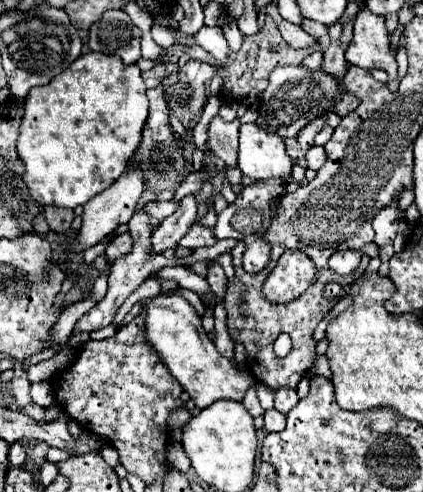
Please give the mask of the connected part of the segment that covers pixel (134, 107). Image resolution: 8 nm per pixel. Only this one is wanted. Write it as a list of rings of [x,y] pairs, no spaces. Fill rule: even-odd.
[[[89,51],[85,55],[81,55],[79,59],[75,59],[67,69],[63,69],[63,73],[59,73],[59,77],[53,77],[51,83],[43,85],[43,87],[35,87],[31,89],[31,93],[25,99],[25,113],[21,119],[21,135],[17,139],[17,153],[19,157],[25,161],[25,173],[23,179],[29,187],[31,197],[39,203],[39,205],[57,205],[57,207],[67,207],[67,209],[75,209],[77,205],[85,205],[91,197],[95,197],[97,193],[105,191],[109,185],[113,185],[117,181],[119,175],[125,173],[127,161],[131,159],[133,151],[137,149],[139,141],[141,141],[141,129],[145,125],[147,119],[147,97],[145,97],[145,81],[141,77],[141,69],[137,65],[123,65],[123,61],[119,61],[119,57],[111,57],[105,53],[95,53]]]

